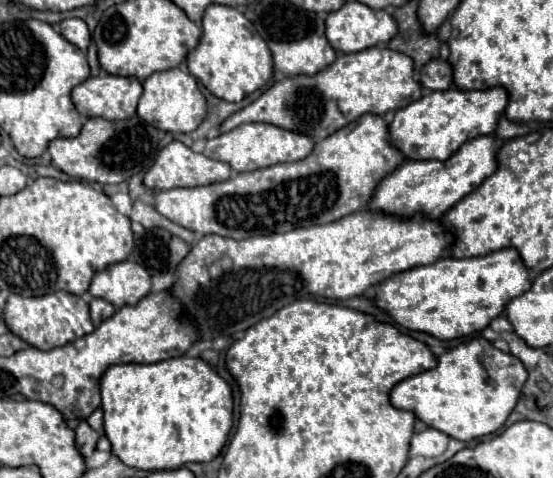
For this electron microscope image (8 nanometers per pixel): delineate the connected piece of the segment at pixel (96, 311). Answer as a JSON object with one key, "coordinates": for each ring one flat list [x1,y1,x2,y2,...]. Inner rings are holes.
{"coordinates":[[93,299,91,301,91,319,93,319,95,327,99,327,101,321,111,317,113,313,115,313,115,307,109,301,105,301,105,299]]}

